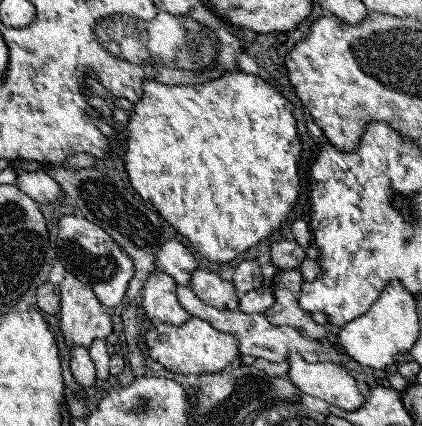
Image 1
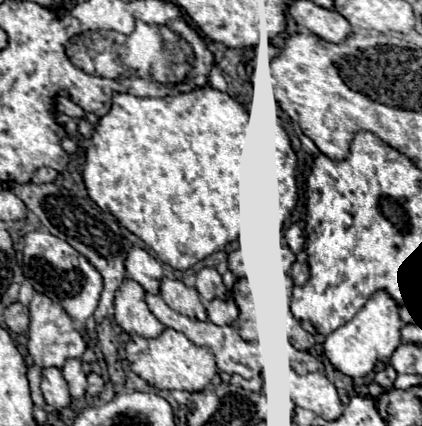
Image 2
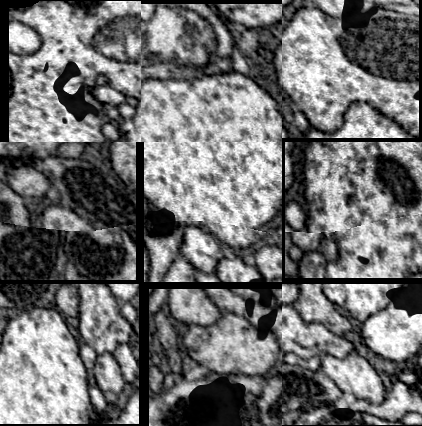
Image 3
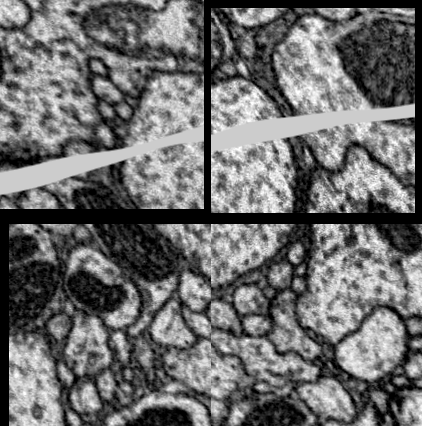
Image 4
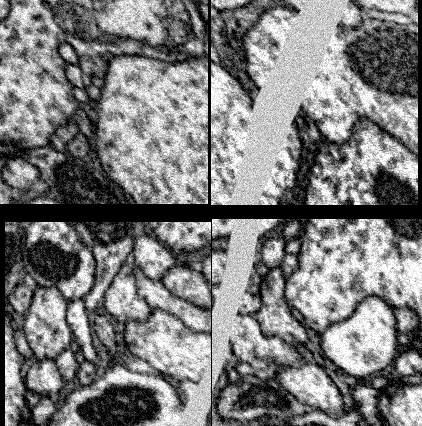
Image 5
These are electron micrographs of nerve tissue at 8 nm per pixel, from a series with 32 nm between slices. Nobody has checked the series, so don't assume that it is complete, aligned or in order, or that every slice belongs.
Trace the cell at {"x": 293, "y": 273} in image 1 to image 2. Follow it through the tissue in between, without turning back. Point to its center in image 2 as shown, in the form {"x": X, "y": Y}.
{"x": 251, "y": 325}

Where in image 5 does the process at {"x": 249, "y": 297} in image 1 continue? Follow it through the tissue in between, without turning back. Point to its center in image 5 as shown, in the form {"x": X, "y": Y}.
{"x": 246, "y": 304}

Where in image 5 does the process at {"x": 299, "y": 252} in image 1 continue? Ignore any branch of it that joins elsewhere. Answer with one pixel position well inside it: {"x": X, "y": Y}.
{"x": 273, "y": 251}

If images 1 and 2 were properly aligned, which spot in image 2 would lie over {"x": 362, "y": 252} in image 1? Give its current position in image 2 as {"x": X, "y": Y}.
{"x": 353, "y": 259}

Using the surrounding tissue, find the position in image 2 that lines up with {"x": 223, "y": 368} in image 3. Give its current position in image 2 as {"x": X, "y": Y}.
{"x": 164, "y": 382}

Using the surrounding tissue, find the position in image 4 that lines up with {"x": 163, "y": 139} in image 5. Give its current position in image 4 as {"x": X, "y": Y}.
{"x": 195, "y": 166}

